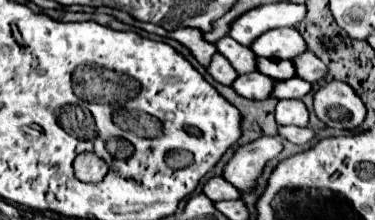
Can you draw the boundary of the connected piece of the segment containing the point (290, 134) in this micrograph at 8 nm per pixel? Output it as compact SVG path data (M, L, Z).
M278 126L278 134L280 134L282 138L286 138L288 142L298 144L298 146L308 144L308 142L312 142L312 138L314 138L314 130L300 128L300 126Z

